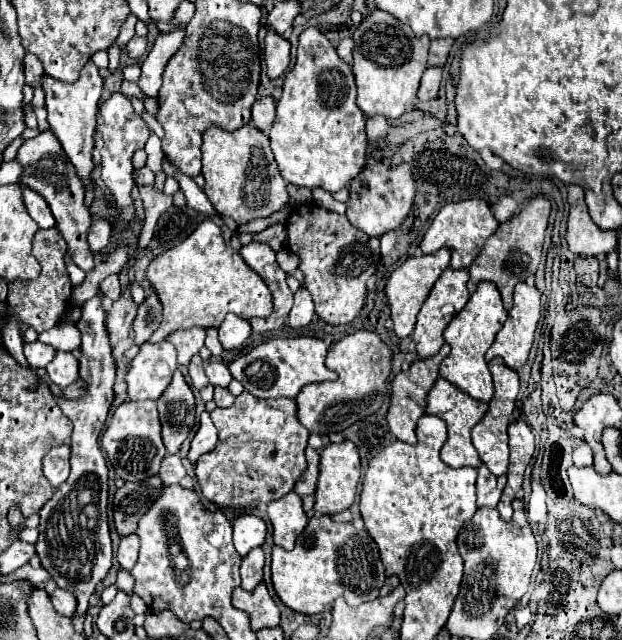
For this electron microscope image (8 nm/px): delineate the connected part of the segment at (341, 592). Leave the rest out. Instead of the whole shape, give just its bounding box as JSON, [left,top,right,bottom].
[273,515,385,615]

